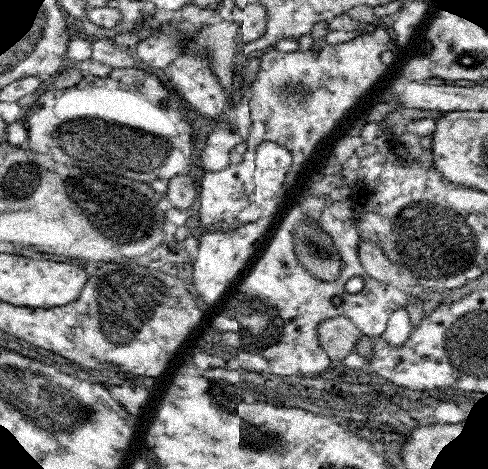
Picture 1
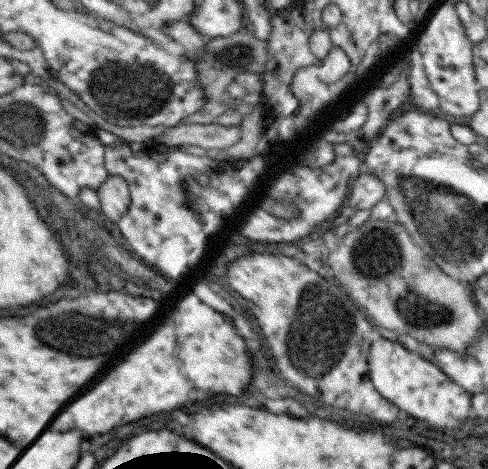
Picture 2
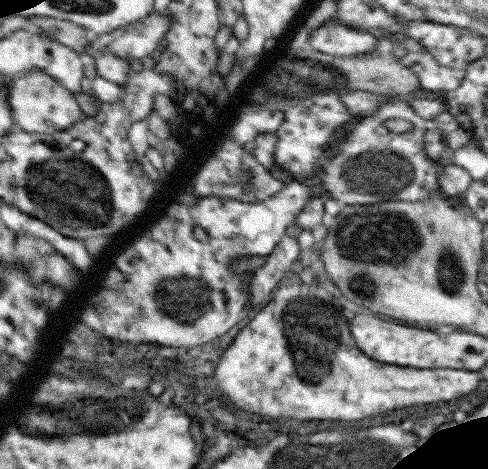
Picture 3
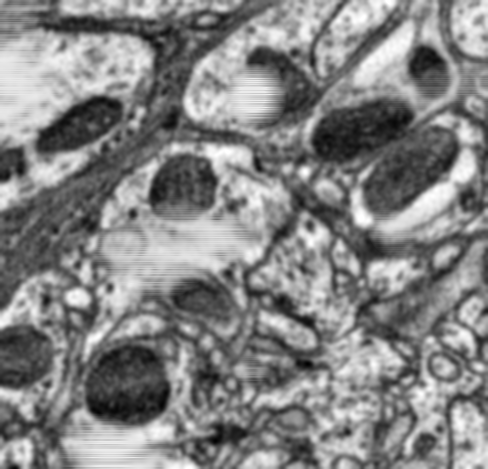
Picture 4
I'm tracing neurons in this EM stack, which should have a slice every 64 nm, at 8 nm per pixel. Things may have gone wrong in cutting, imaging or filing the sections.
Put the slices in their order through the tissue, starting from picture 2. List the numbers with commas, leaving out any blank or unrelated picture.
2, 1, 4, 3

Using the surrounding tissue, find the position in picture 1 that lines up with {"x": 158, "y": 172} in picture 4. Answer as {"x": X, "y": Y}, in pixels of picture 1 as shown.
{"x": 246, "y": 353}

